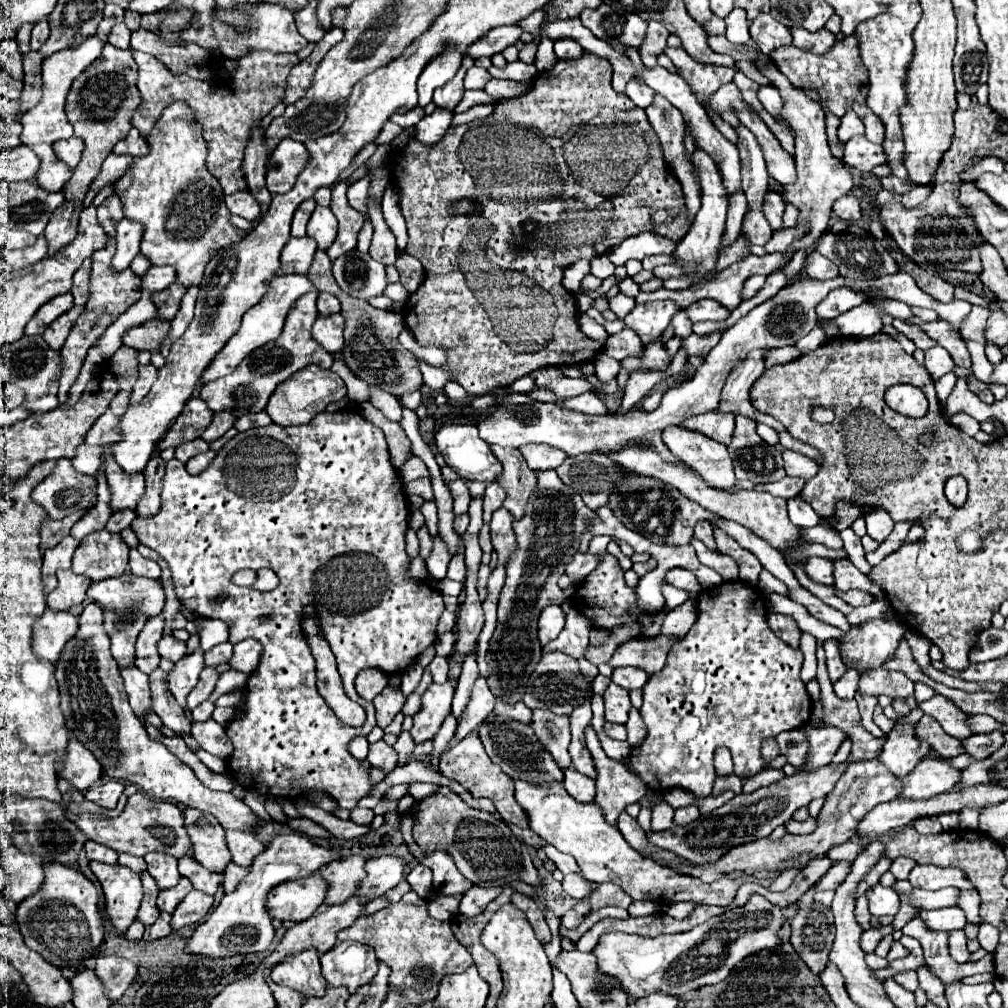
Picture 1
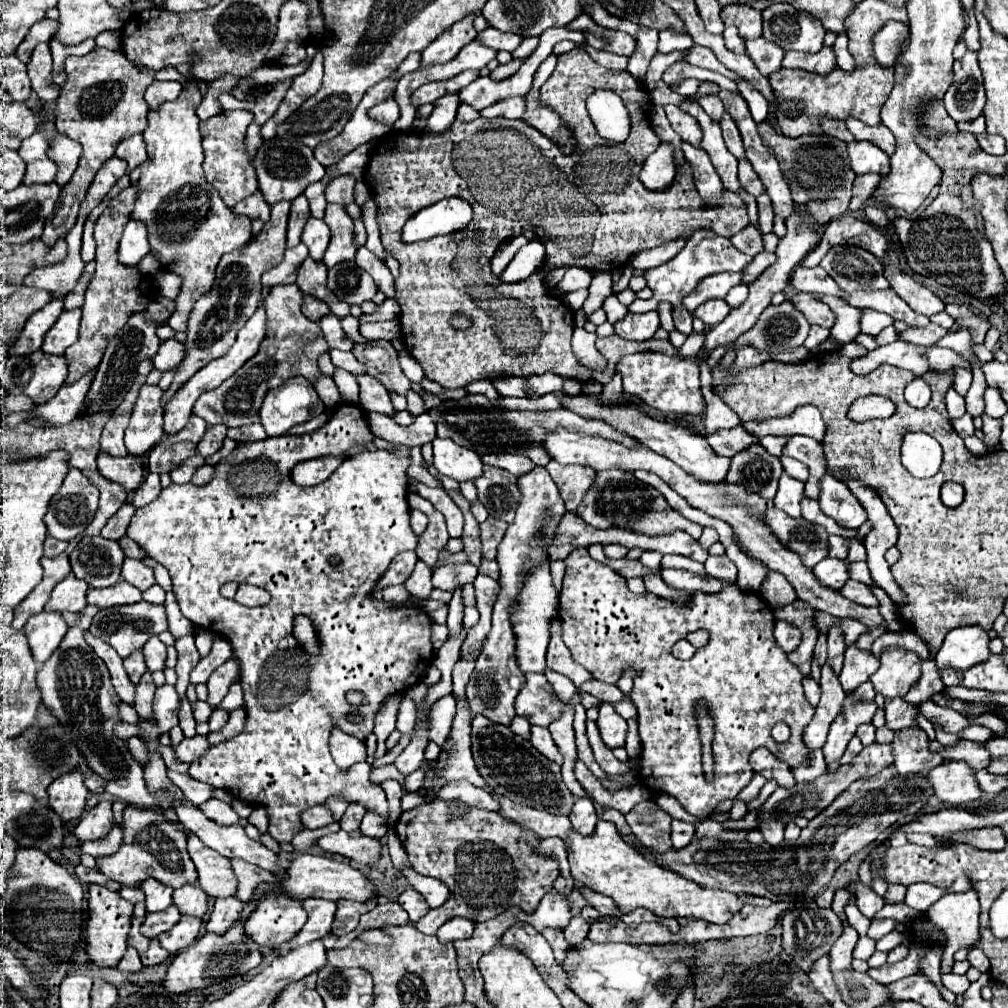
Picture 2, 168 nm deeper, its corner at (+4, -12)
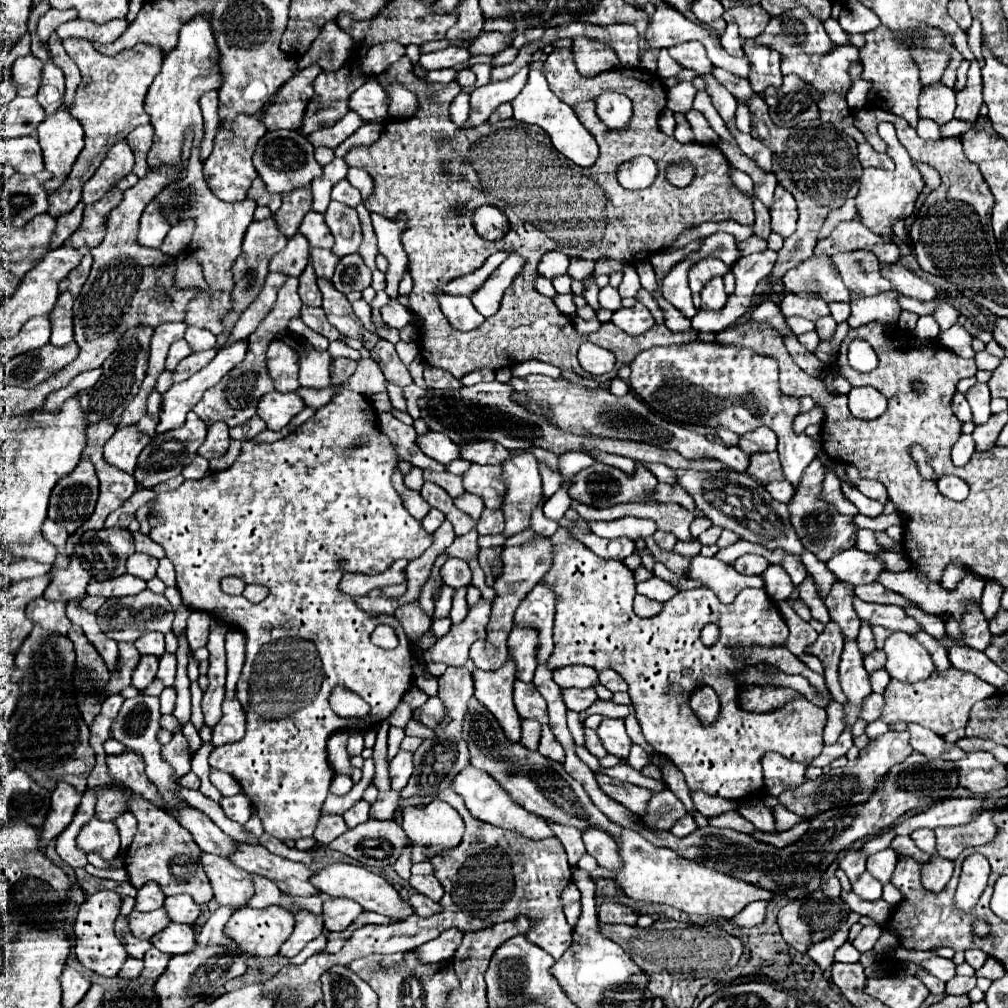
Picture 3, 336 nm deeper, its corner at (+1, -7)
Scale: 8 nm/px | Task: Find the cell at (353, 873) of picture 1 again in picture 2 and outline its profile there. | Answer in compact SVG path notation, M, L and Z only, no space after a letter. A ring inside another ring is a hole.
M306 898L302 904L306 906L308 922L298 932L298 936L294 936L288 942L288 948L302 946L306 942L312 942L314 938L322 938L322 934L328 934L330 928L332 928L332 922L334 922L336 908L338 908L336 902L322 900L322 898Z

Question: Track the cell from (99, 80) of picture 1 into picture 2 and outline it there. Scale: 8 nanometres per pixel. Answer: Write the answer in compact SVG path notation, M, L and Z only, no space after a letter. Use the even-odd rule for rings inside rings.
M92 50L90 54L76 58L70 56L66 60L66 82L58 88L58 106L54 110L56 114L56 128L60 134L76 140L82 144L84 152L78 162L78 168L72 176L72 180L62 186L58 208L52 218L46 220L42 242L46 246L54 246L60 238L66 238L70 228L74 226L74 214L78 206L82 204L82 198L88 192L88 186L92 184L96 172L102 168L102 164L114 156L116 146L134 136L144 132L148 126L148 106L144 102L144 90L150 86L154 78L148 74L142 74L136 70L136 66L124 58L120 52L112 50ZM58 216L58 222L54 220ZM56 222L56 224L54 224Z

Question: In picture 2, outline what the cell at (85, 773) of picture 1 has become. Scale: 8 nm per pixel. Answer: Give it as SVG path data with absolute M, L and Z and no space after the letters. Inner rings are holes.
M74 768L58 776L48 786L48 798L50 798L50 808L54 808L64 822L78 818L84 812L88 800L88 790L84 784L82 770Z

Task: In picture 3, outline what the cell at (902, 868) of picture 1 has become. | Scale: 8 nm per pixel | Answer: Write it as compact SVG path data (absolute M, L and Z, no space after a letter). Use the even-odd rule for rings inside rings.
M885 883L885 885L883 885L883 895L881 895L881 899L885 899L889 905L897 905L897 903L901 903L903 895L901 895L901 891L899 891L893 883Z

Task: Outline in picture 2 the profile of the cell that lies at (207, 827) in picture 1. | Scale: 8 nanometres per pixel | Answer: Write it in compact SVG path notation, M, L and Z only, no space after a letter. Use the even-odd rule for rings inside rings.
M188 832L188 852L198 870L198 884L208 896L222 898L236 894L236 878L228 858L208 848L194 832Z

